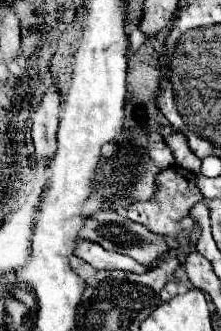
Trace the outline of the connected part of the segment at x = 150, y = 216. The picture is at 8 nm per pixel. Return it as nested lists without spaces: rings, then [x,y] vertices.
[[[160,172],[156,182],[156,196],[148,202],[136,202],[128,210],[128,218],[146,226],[154,234],[176,236],[180,234],[180,218],[204,198],[196,184],[164,184],[164,172]]]

